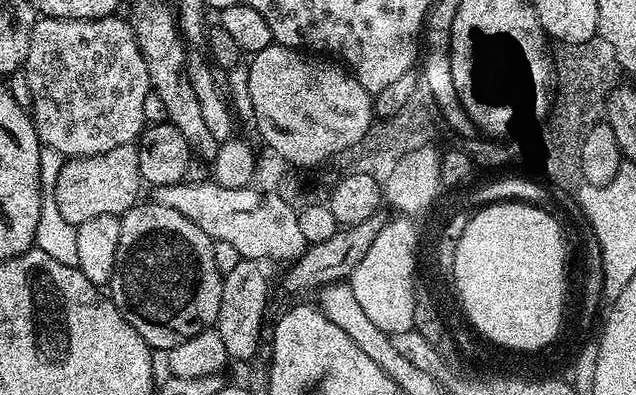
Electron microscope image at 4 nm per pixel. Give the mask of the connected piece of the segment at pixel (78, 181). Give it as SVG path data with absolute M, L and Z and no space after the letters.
M135 144L114 147L114 151L102 151L89 157L70 157L58 174L57 185L50 194L57 201L58 210L68 223L77 226L86 223L86 219L94 219L98 215L114 215L120 217L141 200L140 187L142 180L139 171L139 148Z

